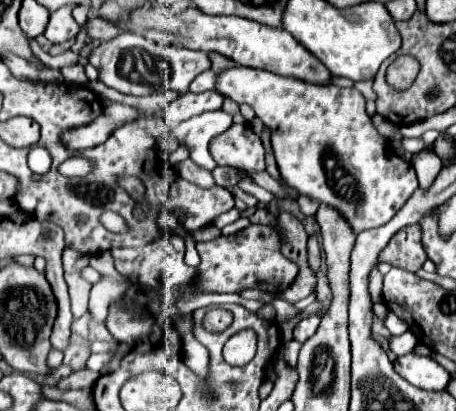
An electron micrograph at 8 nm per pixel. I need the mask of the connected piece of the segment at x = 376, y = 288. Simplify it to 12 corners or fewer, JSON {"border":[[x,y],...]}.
{"border":[[369,278],[372,302],[383,303],[383,278]]}

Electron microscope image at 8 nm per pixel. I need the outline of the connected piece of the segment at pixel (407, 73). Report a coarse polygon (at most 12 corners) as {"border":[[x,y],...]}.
{"border":[[396,57],[386,79],[398,91],[418,75],[414,57]]}

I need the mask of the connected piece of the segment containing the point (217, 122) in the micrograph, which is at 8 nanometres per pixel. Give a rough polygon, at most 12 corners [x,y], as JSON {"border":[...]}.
{"border":[[218,109],[188,119],[172,137],[194,163],[212,171],[208,143],[232,125]]}

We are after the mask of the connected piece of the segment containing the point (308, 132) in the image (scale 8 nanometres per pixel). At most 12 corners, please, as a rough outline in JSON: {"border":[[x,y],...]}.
{"border":[[232,67],[282,179],[388,223],[418,189],[356,89]]}

